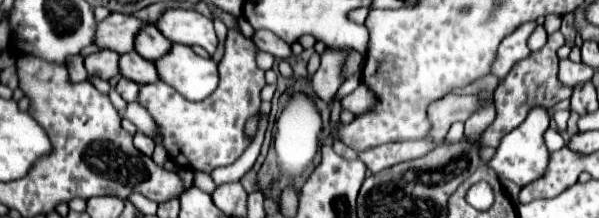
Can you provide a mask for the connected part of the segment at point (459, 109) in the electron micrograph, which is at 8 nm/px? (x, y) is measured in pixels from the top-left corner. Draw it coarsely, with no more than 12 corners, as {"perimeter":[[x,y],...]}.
{"perimeter":[[446,95],[428,107],[430,137],[442,143],[452,123],[464,123],[484,101]]}

